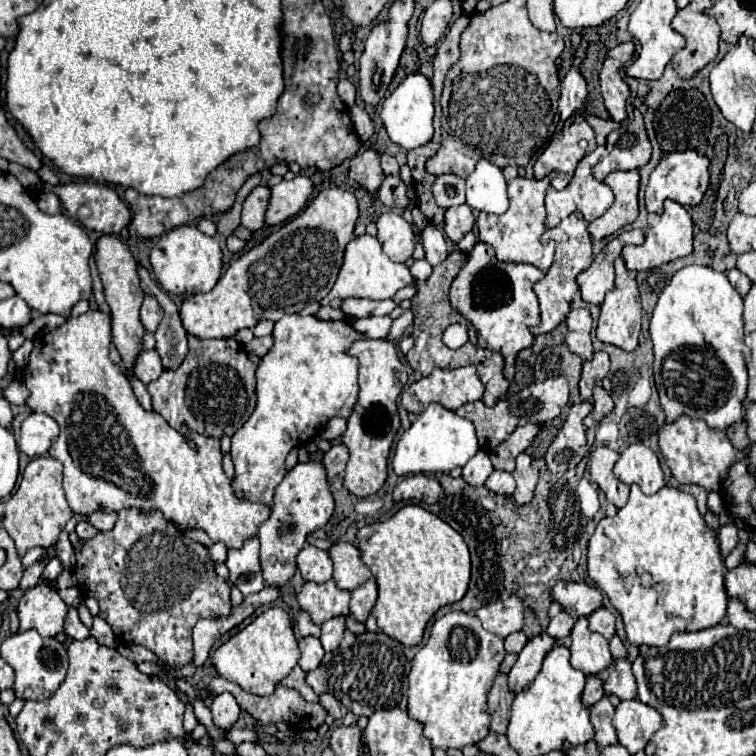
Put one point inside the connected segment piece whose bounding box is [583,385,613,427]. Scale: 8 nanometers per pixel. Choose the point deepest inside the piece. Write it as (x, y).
(603, 404)

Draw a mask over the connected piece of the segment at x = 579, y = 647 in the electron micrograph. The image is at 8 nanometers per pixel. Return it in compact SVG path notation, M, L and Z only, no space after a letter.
M587 617L577 619L571 631L571 641L571 665L575 669L583 671L585 675L597 675L609 667L609 641L603 635L589 631Z

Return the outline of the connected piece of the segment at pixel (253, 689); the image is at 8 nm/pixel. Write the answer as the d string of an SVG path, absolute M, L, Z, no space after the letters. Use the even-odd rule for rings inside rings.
M279 607L265 609L257 619L253 619L243 631L233 635L227 643L217 647L213 655L213 665L217 673L233 683L237 683L247 693L265 697L271 695L279 681L289 675L289 671L299 661L299 647L293 635L289 615Z

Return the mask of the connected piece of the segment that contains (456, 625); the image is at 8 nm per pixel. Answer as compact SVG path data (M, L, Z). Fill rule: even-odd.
M451 611L431 627L427 643L413 657L409 679L409 715L421 721L423 735L443 751L477 745L489 735L487 693L505 657L503 639L483 629L475 615Z

